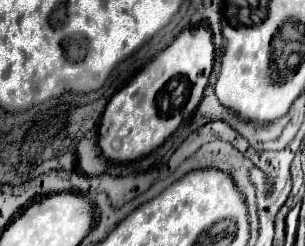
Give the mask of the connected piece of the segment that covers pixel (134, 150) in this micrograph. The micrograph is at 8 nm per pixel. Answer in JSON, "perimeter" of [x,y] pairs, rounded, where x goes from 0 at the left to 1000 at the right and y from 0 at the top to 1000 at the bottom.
{"perimeter":[[[630,106],[597,122],[577,163],[525,211],[426,341],[387,366],[328,496],[321,585],[354,650],[426,659],[511,610],[538,569],[630,472],[662,407],[662,374],[682,341],[682,309],[702,260],[695,138],[669,106]]]}

